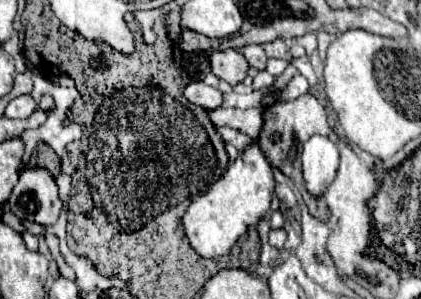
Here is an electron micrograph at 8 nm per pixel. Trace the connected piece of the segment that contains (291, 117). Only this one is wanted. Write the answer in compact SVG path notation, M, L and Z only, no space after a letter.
M304 94L292 102L278 102L266 110L264 128L258 136L258 144L266 154L268 162L276 166L284 176L288 176L294 184L302 184L302 168L300 168L300 144L302 138L310 138L314 134L336 138L332 128L326 122L324 106L314 98L314 94Z

